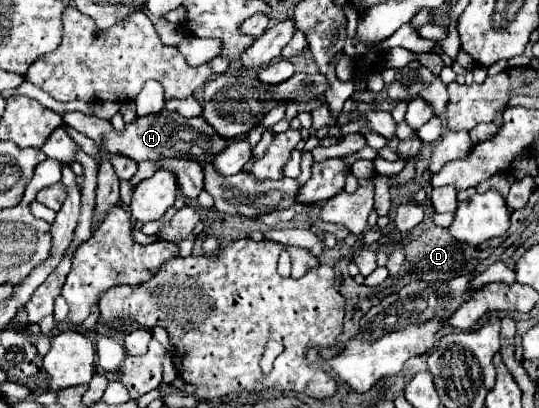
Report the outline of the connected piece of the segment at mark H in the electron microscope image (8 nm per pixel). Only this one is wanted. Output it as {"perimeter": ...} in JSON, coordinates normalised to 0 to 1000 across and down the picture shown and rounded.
{"perimeter":[[[297,272],[293,282],[271,282],[256,287],[252,297],[237,301],[226,321],[215,321],[204,297],[163,287],[152,277],[126,277],[119,287],[122,306],[137,311],[141,321],[156,326],[160,336],[174,341],[182,355],[189,355],[208,380],[226,380],[249,395],[271,395],[271,390],[308,390],[308,385],[330,385],[330,390],[353,390],[367,400],[393,395],[427,346],[412,341],[375,287],[334,287],[330,277]]]}

